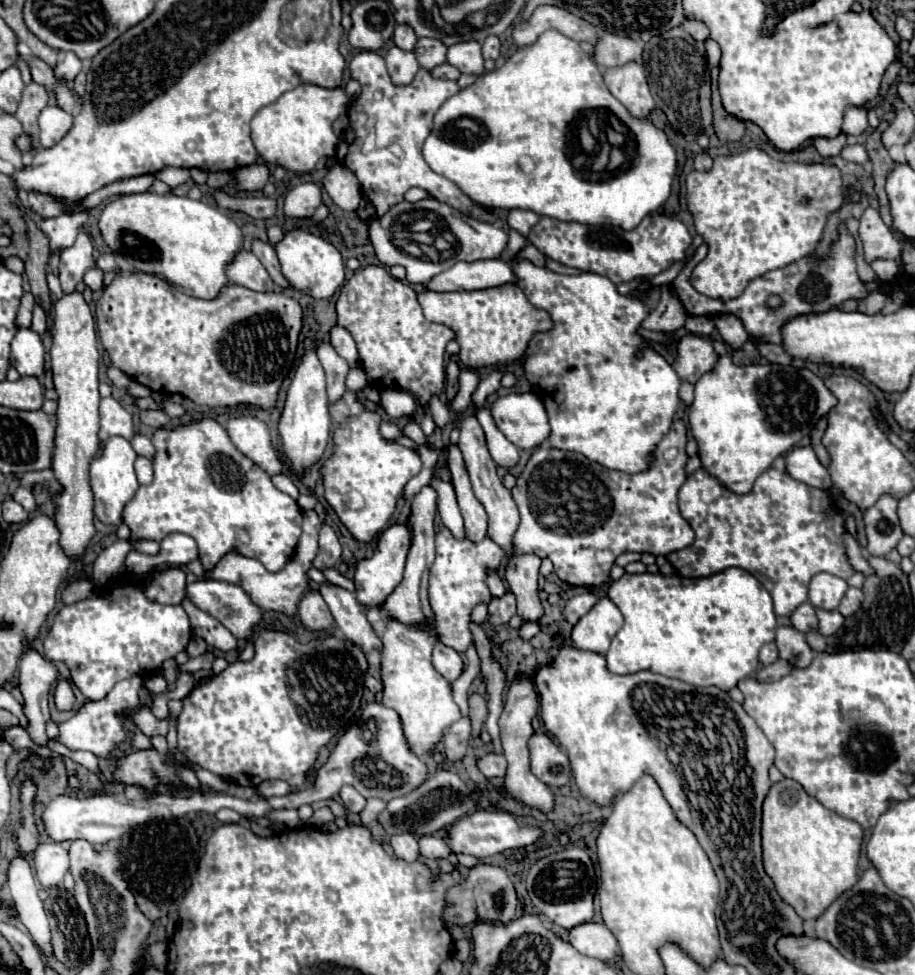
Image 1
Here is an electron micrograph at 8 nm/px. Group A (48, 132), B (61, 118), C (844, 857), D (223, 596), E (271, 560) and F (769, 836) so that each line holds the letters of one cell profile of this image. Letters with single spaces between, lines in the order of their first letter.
A B
C F
D
E

